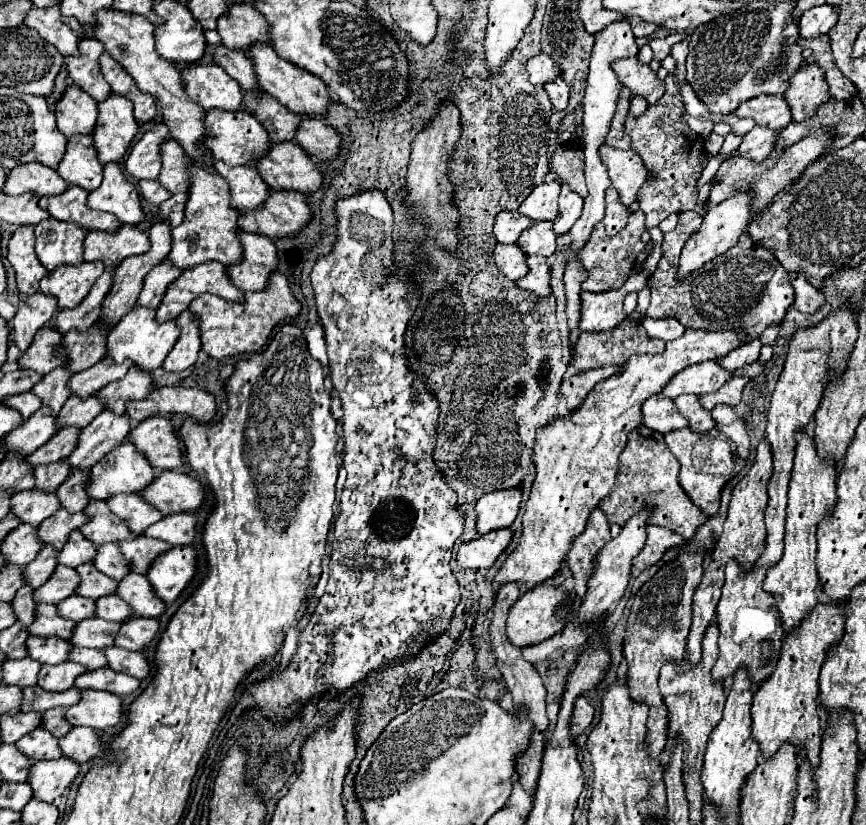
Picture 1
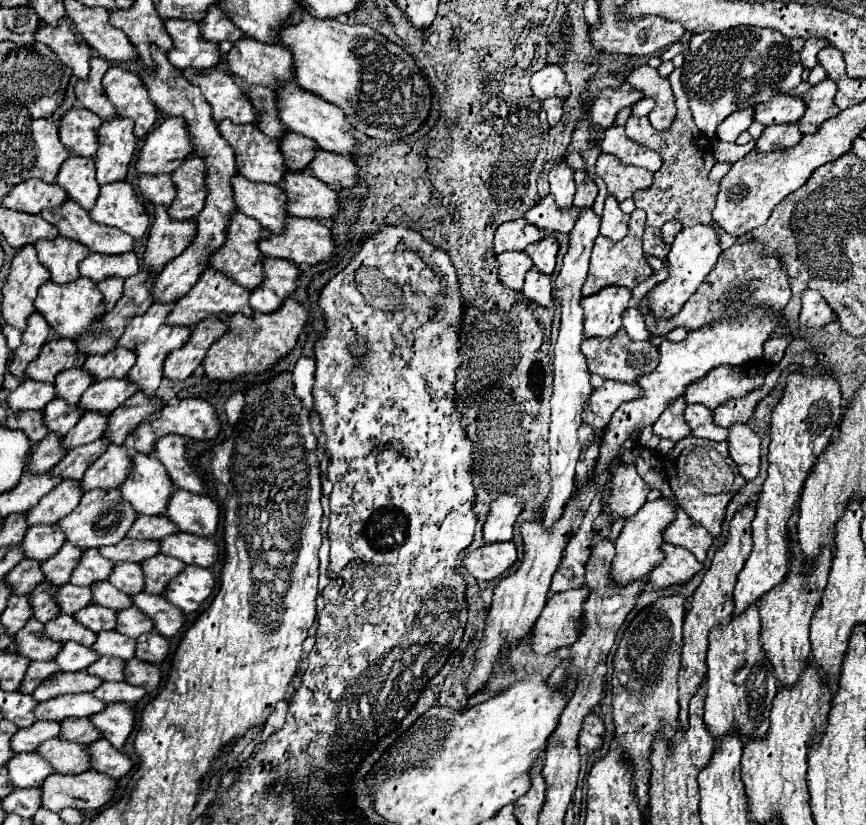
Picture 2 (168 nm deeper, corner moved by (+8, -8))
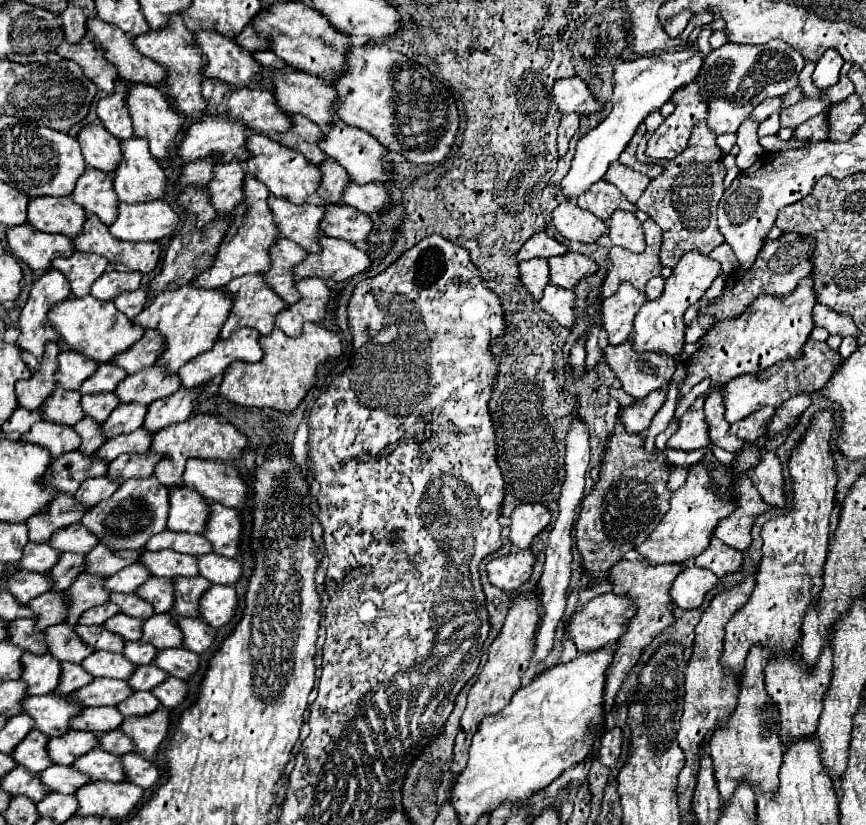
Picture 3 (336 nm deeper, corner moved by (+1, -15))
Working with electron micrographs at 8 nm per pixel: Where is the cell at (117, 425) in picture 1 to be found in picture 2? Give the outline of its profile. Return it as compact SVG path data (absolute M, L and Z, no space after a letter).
M137 392L121 408L109 414L109 432L105 436L109 436L113 444L121 446L125 438L133 432L133 428L137 428L141 422L157 418L161 414L161 408L163 402L159 398L147 396L145 392Z

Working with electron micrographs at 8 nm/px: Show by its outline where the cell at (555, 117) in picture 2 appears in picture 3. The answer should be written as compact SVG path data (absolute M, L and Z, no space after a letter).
M564 113L562 121L558 125L558 153L560 157L568 151L568 143L572 139L572 135L578 131L578 115L576 113Z

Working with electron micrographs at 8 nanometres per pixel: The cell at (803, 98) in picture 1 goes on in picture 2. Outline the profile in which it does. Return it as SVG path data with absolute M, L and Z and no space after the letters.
M827 78L821 84L813 86L807 94L801 96L807 102L805 116L801 118L801 132L803 134L817 132L825 120L839 114L839 108L833 102L835 94L837 94L837 84Z

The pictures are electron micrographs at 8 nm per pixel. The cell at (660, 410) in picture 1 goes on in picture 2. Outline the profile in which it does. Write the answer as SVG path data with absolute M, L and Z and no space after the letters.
M685 398L683 400L675 400L661 416L659 420L653 424L653 432L659 436L659 438L669 438L673 442L679 442L683 440L685 436L691 434L691 428L687 426L683 414L685 414Z

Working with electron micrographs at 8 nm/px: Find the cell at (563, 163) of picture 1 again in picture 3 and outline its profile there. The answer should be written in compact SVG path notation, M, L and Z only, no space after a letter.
M604 179L596 181L584 195L578 197L576 203L580 205L580 209L588 209L600 219L610 219L616 209L636 211L636 205L628 203L628 199L624 199L624 195Z

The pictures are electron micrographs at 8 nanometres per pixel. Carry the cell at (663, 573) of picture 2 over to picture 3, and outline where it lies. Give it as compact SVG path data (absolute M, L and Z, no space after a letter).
M690 565L690 567L684 567L682 573L674 579L668 593L676 607L696 609L702 605L704 595L716 585L716 581L718 577L712 571Z

